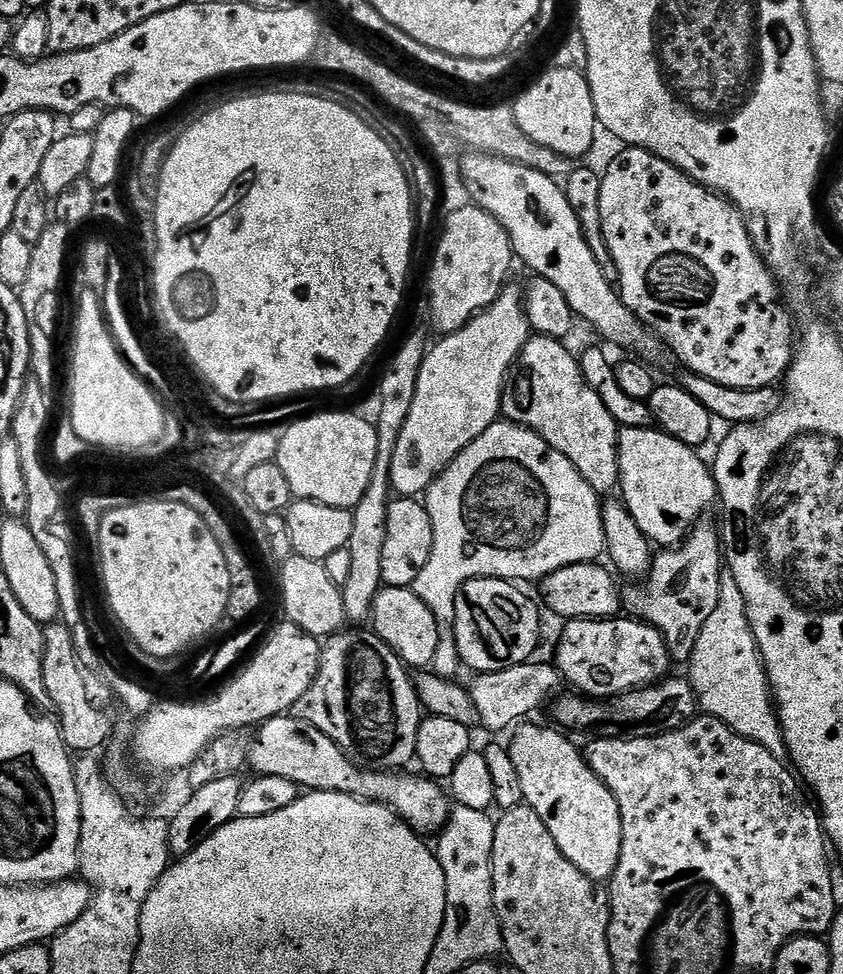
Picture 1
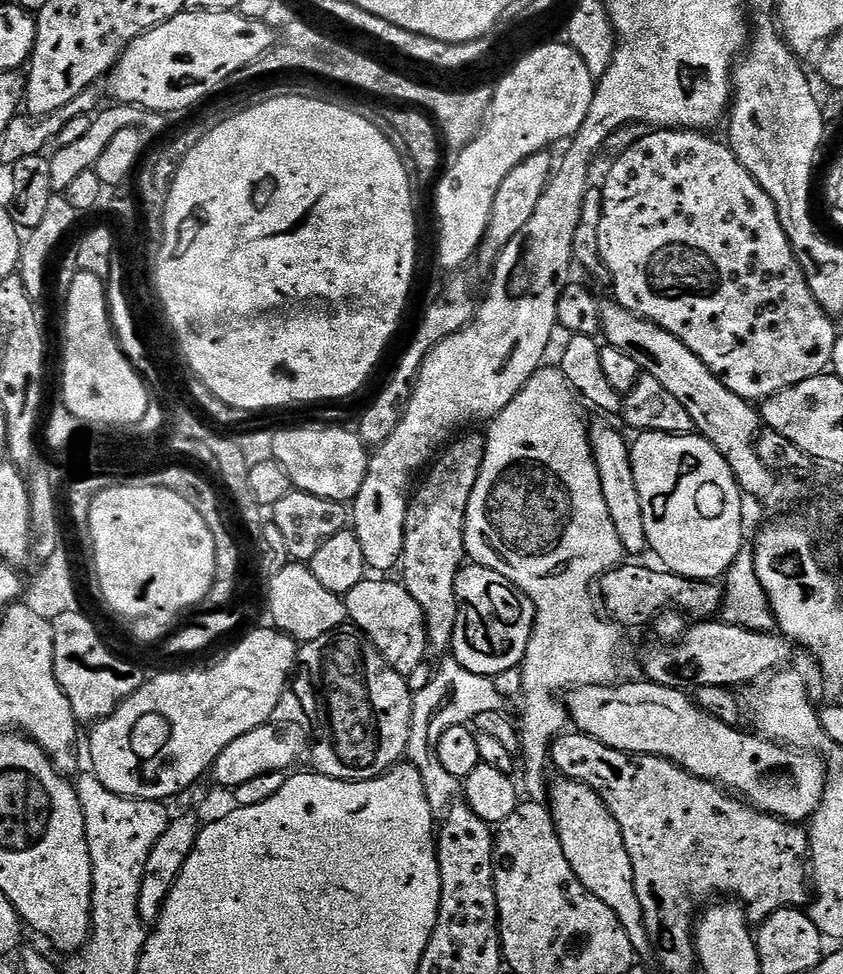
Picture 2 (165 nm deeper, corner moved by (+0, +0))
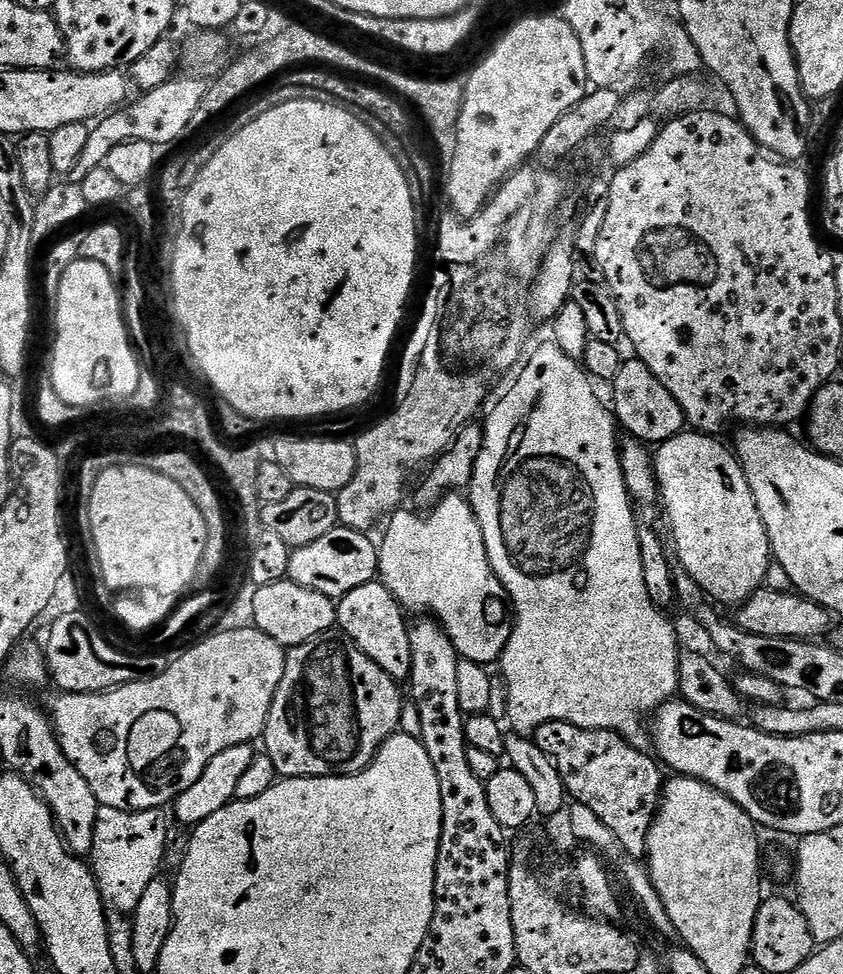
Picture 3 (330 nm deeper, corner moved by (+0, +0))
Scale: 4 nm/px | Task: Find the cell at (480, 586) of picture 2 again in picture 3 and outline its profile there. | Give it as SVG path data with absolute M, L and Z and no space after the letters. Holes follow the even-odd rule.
M452 490L432 508L421 512L404 511L391 513L387 521L388 529L384 537L379 537L379 583L387 586L390 594L394 594L396 601L405 610L411 609L411 604L432 604L431 615L440 621L450 642L454 642L457 654L467 663L477 666L489 666L495 660L497 663L503 657L506 642L510 642L514 612L510 607L505 581L499 580L490 566L486 542L482 538L482 526L478 526L471 499Z

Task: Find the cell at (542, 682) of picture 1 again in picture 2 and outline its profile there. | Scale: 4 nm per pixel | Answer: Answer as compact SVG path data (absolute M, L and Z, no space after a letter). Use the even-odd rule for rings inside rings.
M640 678L637 684L624 683L584 686L567 693L566 707L575 731L582 732L619 752L666 758L671 764L685 768L690 774L709 780L711 784L720 785L769 816L779 816L789 822L808 822L820 808L824 797L826 768L813 753L785 748L783 744L775 744L759 734L753 734L751 731L739 732L739 727L718 722L718 718L699 708L687 691L653 684L647 678Z

